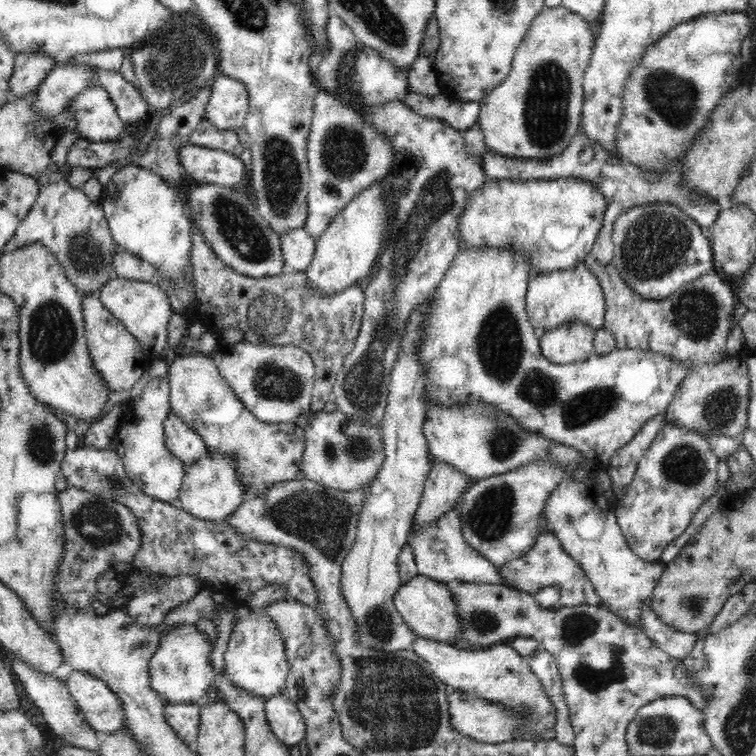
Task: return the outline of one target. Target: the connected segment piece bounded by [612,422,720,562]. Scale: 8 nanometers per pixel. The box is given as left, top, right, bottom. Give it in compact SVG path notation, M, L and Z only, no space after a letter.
M668 422L664 424L662 430L659 430L658 436L640 459L633 481L612 506L630 549L642 560L646 562L660 560L664 548L688 528L697 510L714 494L719 484L717 478L719 459L714 454L708 438L698 432Z

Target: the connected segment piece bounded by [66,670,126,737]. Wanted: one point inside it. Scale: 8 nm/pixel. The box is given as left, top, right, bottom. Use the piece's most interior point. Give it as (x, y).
(99, 707)

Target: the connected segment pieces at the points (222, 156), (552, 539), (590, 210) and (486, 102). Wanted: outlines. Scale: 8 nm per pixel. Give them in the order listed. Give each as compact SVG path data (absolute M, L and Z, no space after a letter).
M188 143L179 150L178 156L187 176L193 182L205 185L234 187L244 180L247 173L240 157L225 150Z
M543 526L534 546L520 558L507 562L499 567L500 576L507 580L507 584L518 591L526 591L526 594L538 594L542 587L560 587L560 598L556 608L574 605L599 604L599 596L594 590L593 584L589 581L582 567L563 549L558 537L549 529Z
M487 177L464 207L458 224L462 251L511 248L526 257L534 275L575 268L585 261L604 224L608 199L600 189L579 178L517 181Z
M560 5L544 7L532 21L522 44L514 54L508 78L502 80L482 100L477 123L482 129L486 146L504 157L548 158L560 154L581 130L584 98L583 78L593 53L594 33L584 17Z

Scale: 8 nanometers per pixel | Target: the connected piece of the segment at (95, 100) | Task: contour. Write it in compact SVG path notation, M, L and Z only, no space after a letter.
M97 84L73 97L66 110L74 112L75 131L80 139L108 142L125 130L125 122L118 116L107 90Z

